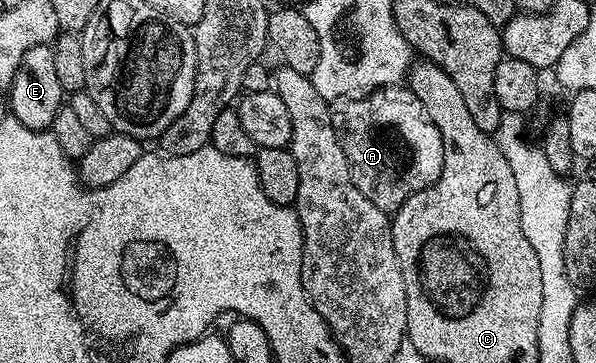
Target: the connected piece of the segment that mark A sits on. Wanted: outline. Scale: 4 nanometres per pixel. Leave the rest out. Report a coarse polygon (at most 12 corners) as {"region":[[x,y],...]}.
{"region":[[407,87],[340,100],[357,191],[384,211],[441,175],[443,137]]}

